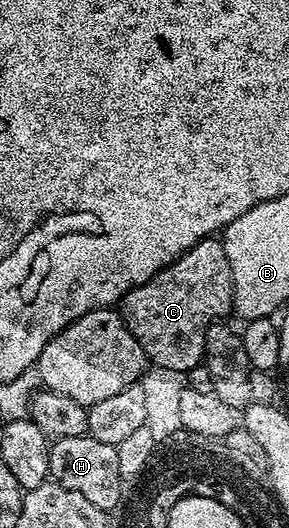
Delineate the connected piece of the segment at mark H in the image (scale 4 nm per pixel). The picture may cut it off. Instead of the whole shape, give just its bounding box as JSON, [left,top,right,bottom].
[49,435,124,511]

